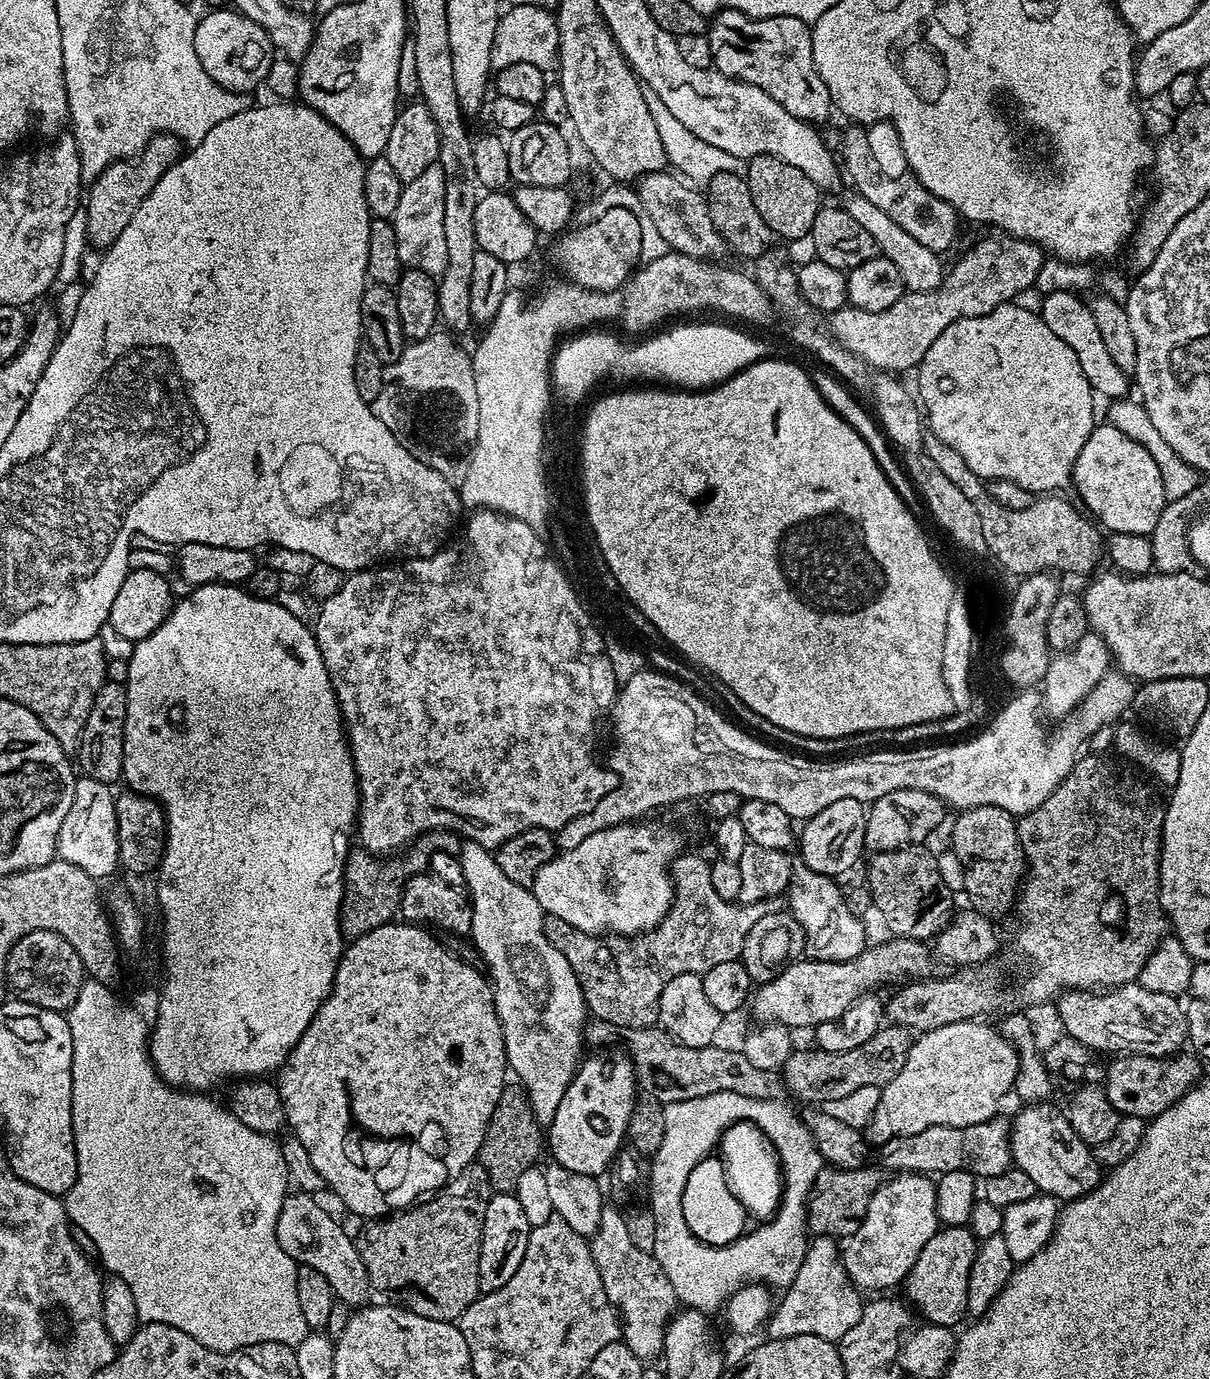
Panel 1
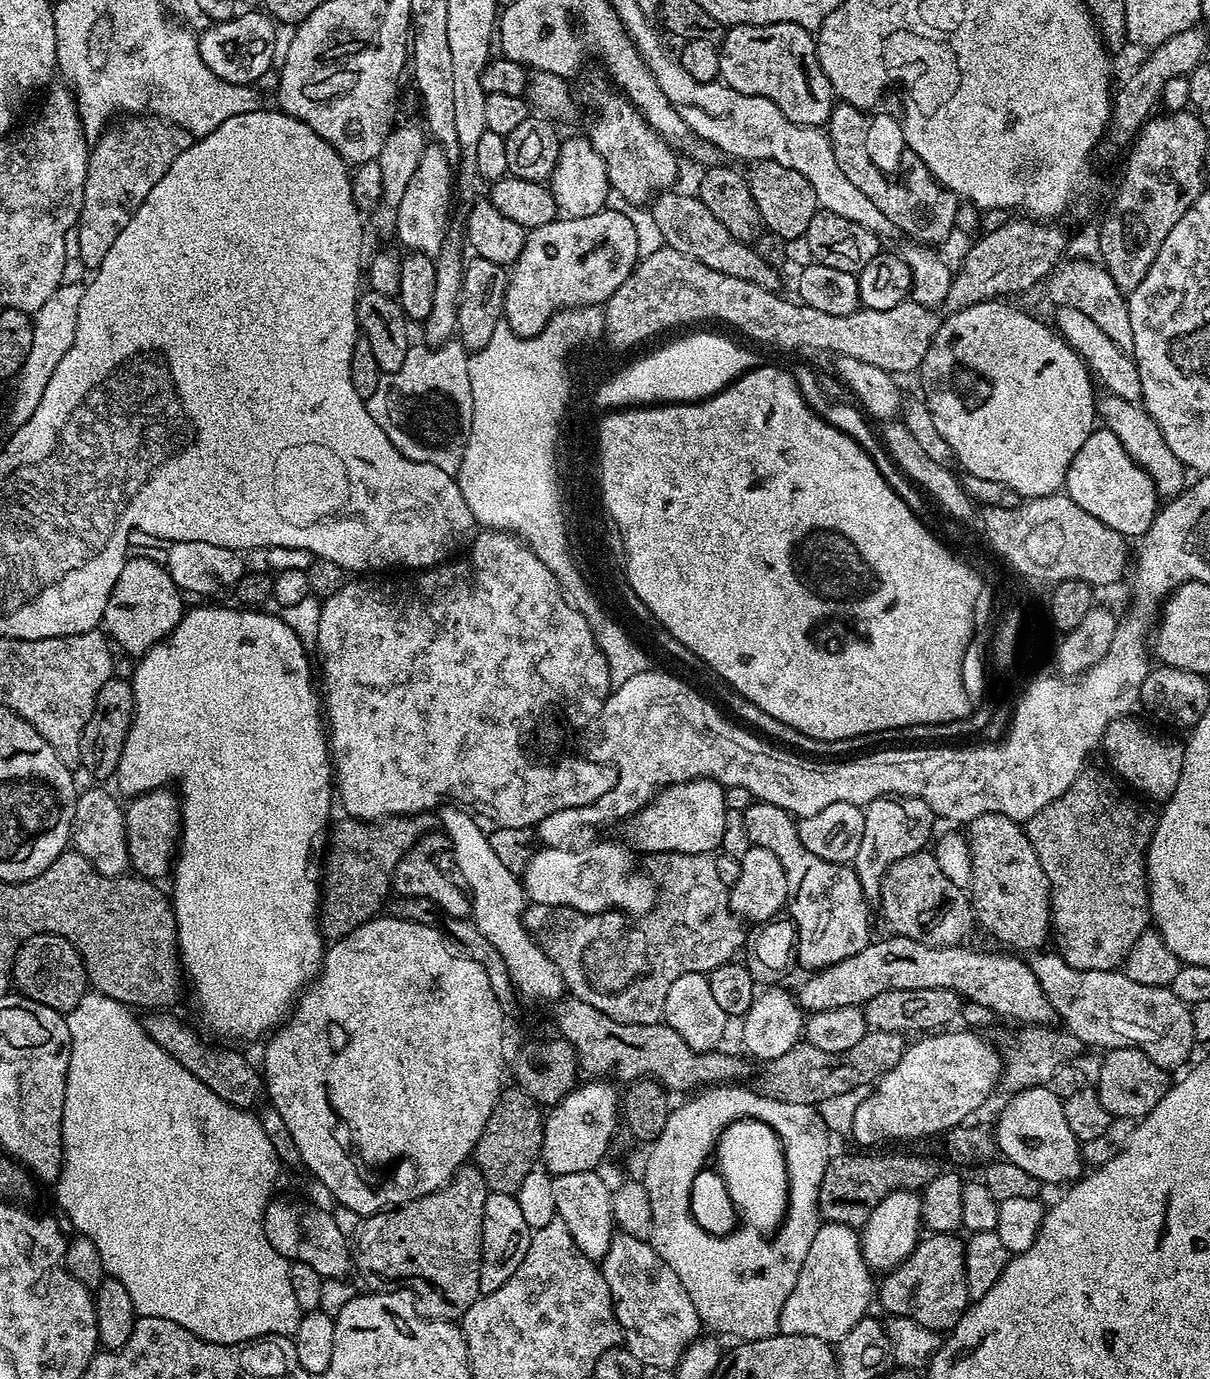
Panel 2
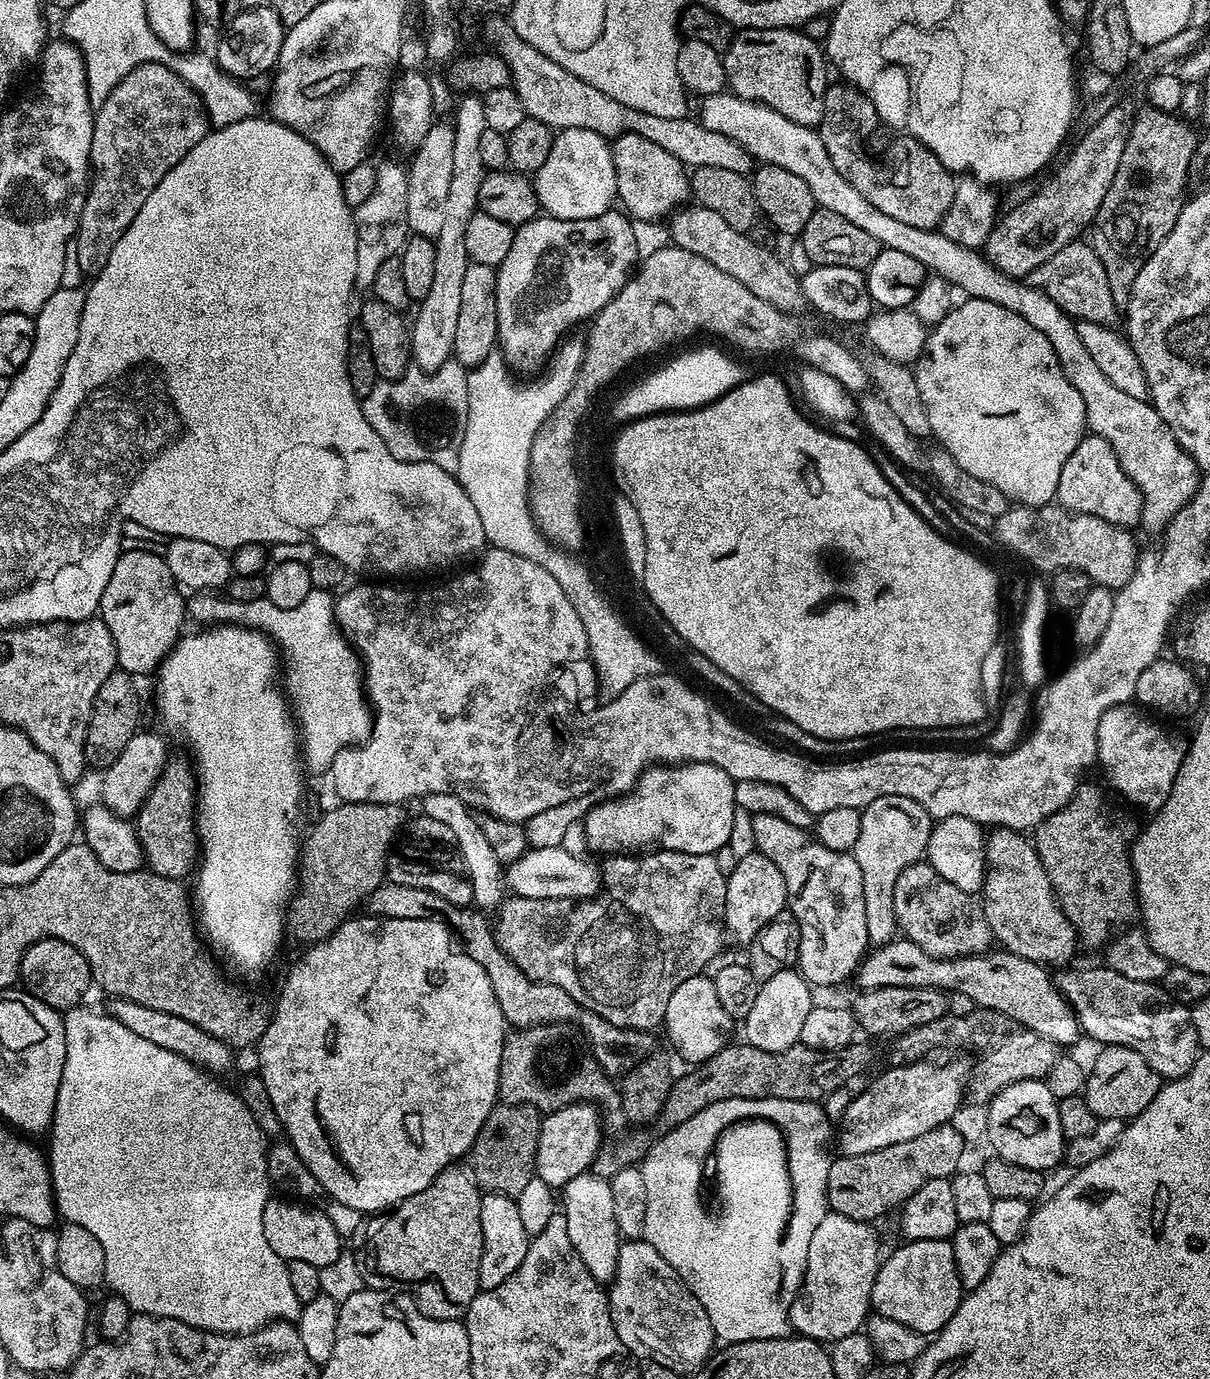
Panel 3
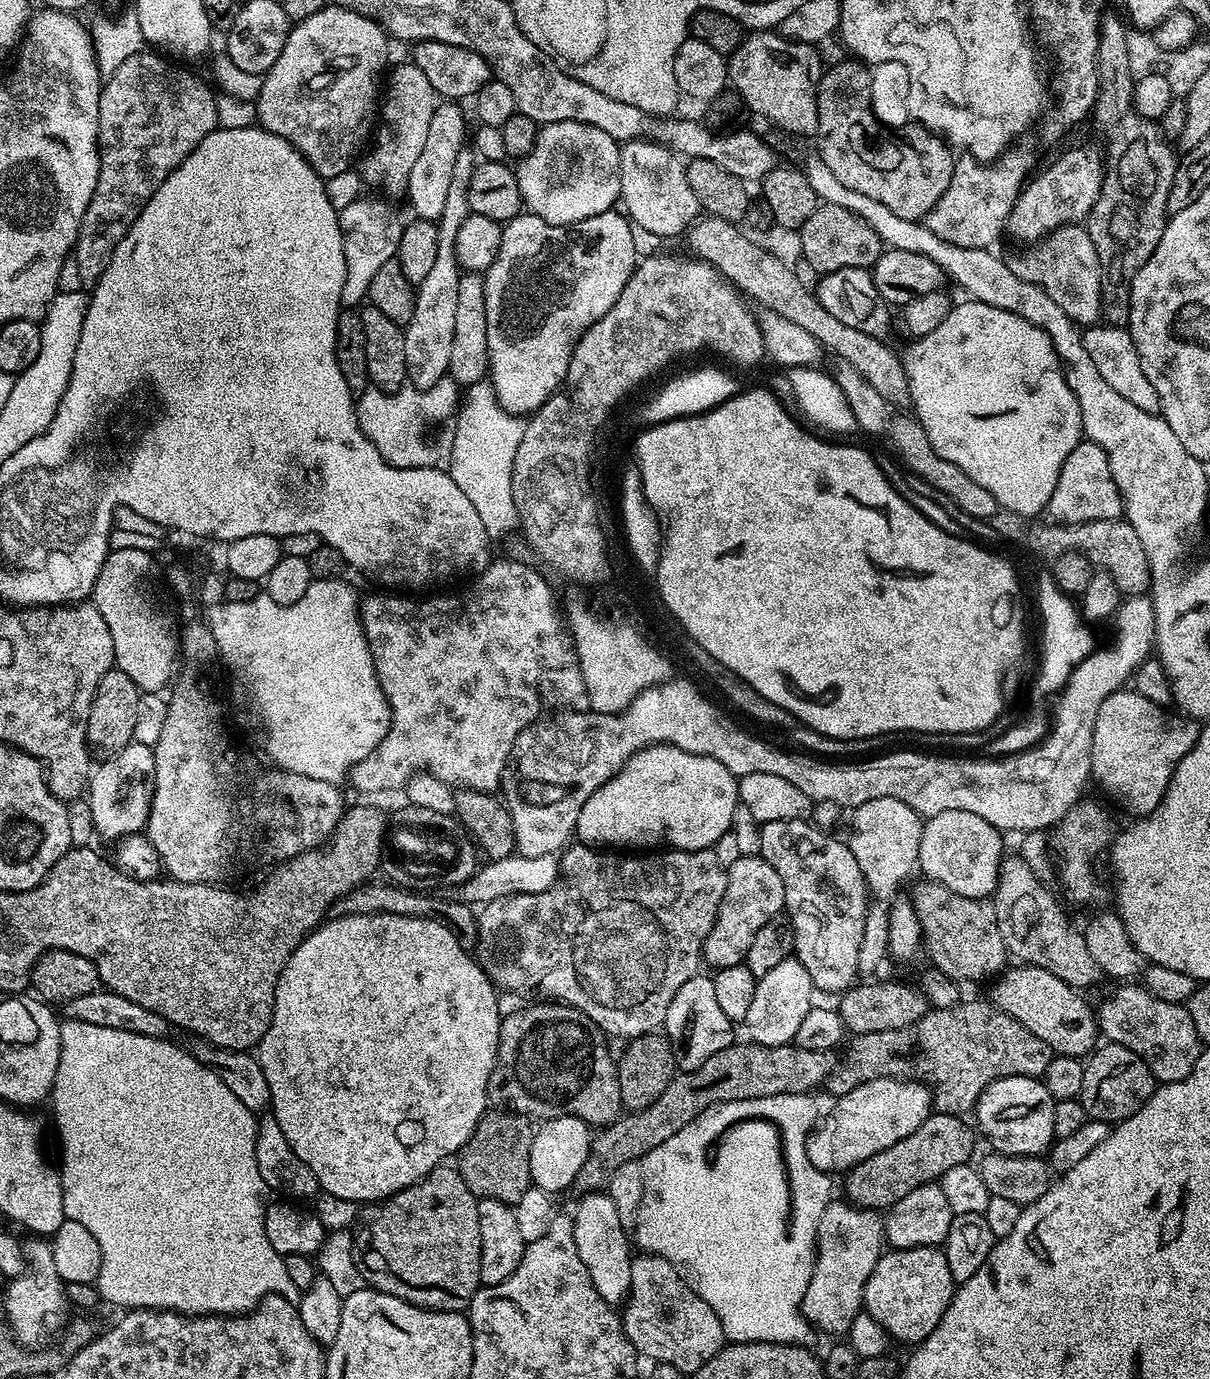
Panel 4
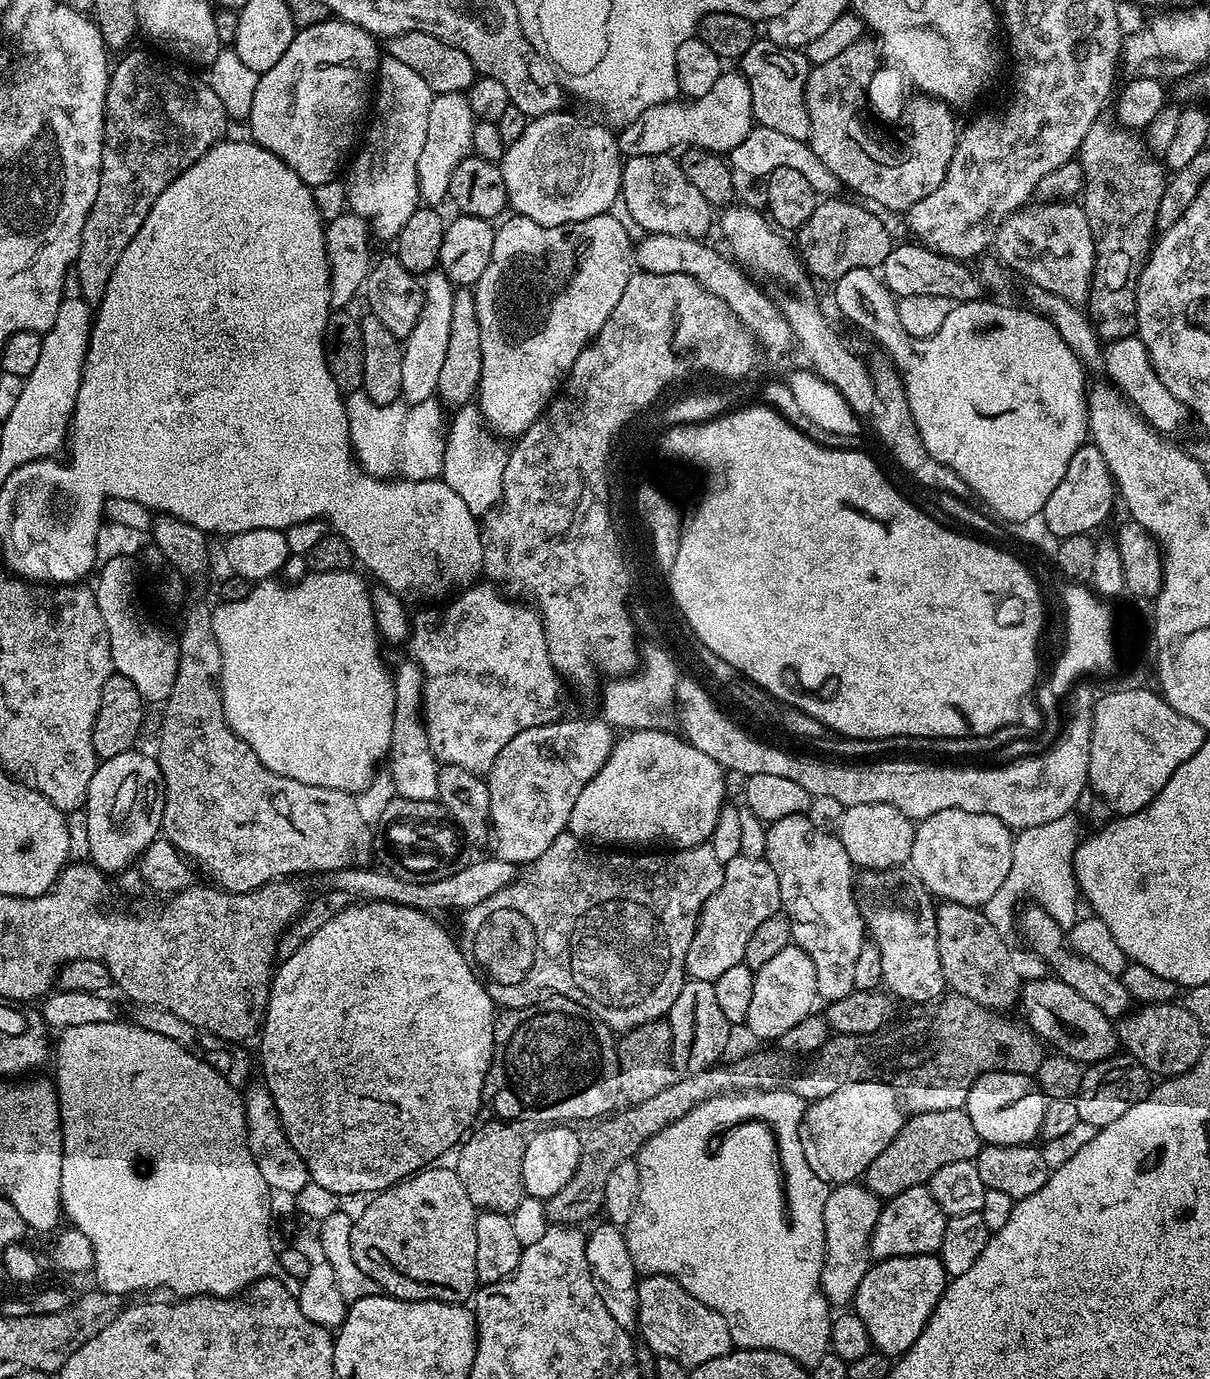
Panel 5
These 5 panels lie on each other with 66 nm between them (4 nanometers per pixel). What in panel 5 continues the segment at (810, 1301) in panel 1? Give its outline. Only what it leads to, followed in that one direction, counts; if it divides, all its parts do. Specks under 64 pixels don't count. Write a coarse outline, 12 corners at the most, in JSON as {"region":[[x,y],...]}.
{"region":[[860,1182],[829,1191],[820,1290],[855,1301],[881,1207]]}

